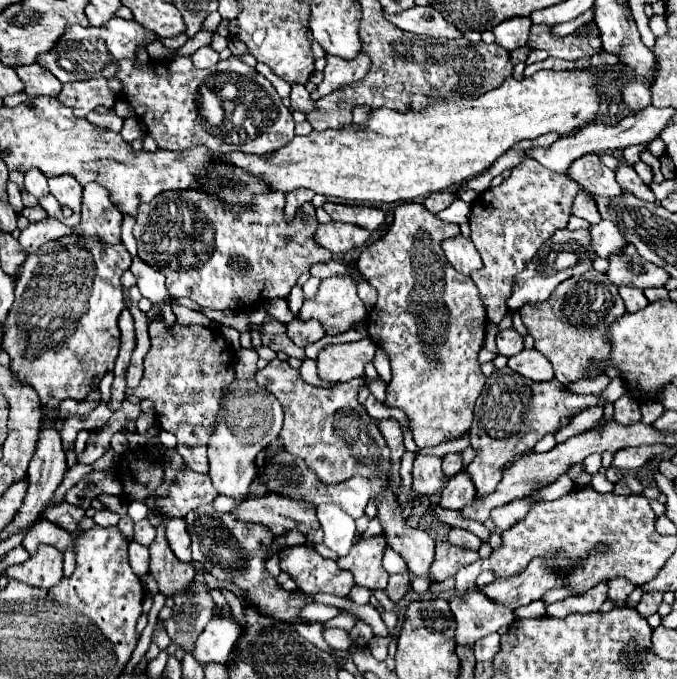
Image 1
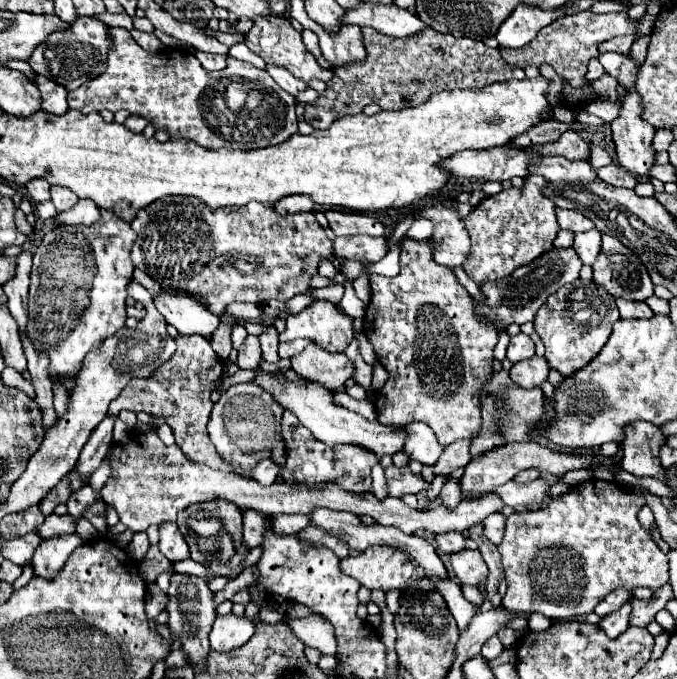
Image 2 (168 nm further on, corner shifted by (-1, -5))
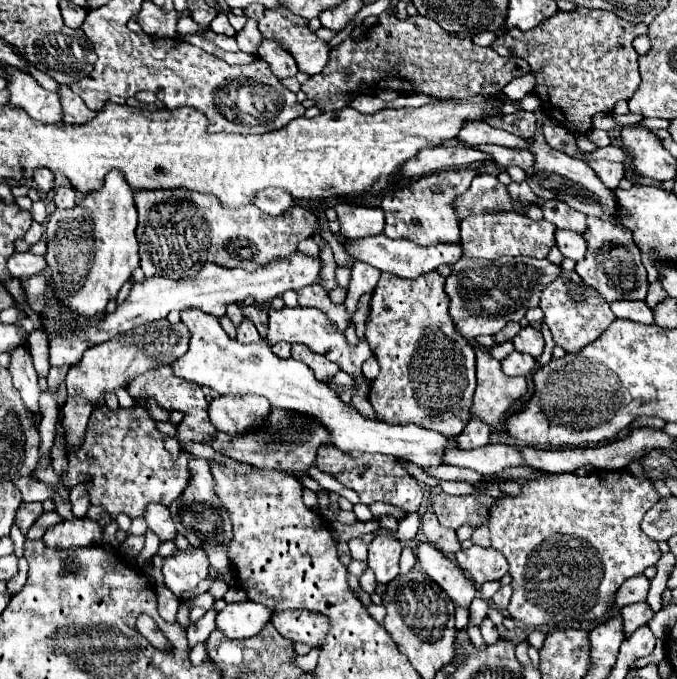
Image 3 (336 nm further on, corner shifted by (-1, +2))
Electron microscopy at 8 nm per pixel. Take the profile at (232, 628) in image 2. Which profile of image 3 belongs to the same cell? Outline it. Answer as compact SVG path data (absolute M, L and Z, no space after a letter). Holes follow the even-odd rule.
M245 600L245 602L237 602L237 604L227 604L223 612L217 614L217 628L229 636L229 638L251 638L257 632L261 632L261 628L265 626L265 622L269 622L271 618L271 610L265 612L265 606Z

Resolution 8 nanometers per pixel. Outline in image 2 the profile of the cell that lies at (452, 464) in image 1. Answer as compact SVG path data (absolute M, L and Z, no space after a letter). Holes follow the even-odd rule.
M449 477L449 479L443 483L439 497L443 499L443 505L447 505L447 507L455 507L455 505L461 501L459 483L457 483L455 479L451 479L451 477Z

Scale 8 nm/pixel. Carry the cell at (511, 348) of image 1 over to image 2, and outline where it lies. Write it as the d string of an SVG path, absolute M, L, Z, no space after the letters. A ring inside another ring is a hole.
M517 333L511 337L511 343L507 347L507 359L511 363L517 363L517 361L523 361L523 359L529 359L535 355L535 345L533 341L529 339L529 335L525 333Z

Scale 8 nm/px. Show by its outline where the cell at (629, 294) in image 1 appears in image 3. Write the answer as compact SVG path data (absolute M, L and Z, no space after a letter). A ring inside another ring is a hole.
M619 300L619 302L611 304L611 310L613 310L613 314L617 318L633 320L637 324L653 324L653 312L651 312L651 308L645 302Z

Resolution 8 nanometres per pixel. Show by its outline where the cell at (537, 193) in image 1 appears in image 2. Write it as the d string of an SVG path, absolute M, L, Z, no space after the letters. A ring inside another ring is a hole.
M527 175L521 189L503 189L497 195L485 197L465 219L471 237L471 257L465 273L477 283L495 283L507 279L517 267L531 263L537 255L549 251L559 231L555 217L555 203L543 193L547 179L541 175Z

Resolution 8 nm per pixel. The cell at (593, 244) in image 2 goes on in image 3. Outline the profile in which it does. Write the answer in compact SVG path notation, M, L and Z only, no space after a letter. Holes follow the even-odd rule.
M555 230L555 246L561 250L565 258L571 258L575 262L585 258L585 240L577 232L565 232L565 230Z

